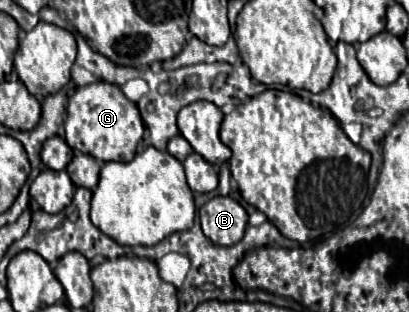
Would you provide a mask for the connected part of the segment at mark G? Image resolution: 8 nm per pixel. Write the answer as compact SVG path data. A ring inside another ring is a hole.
M93 82L89 86L77 88L69 98L67 120L65 120L65 140L71 148L89 154L101 162L127 162L133 160L137 152L137 142L143 138L143 120L133 102L129 102L119 86L109 82Z

